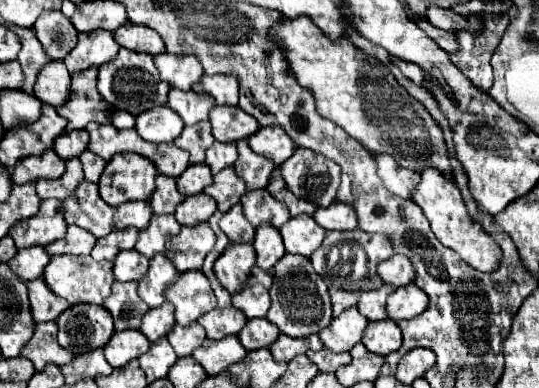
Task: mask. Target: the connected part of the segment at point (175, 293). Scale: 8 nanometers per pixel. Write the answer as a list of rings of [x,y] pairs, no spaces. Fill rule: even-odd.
[[[189,270],[165,290],[165,300],[175,306],[175,318],[183,326],[197,322],[199,316],[215,310],[217,298],[211,290],[207,276],[201,270]]]

